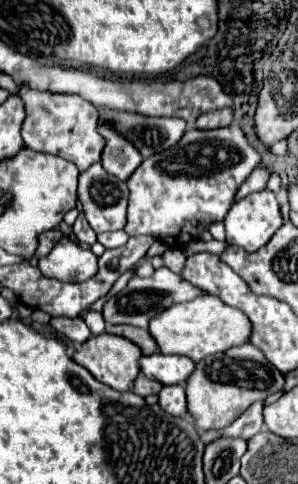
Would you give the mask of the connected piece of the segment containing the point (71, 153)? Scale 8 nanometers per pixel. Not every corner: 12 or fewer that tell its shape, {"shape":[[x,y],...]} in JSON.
{"shape":[[20,88],[24,144],[86,170],[98,110],[74,94]]}

